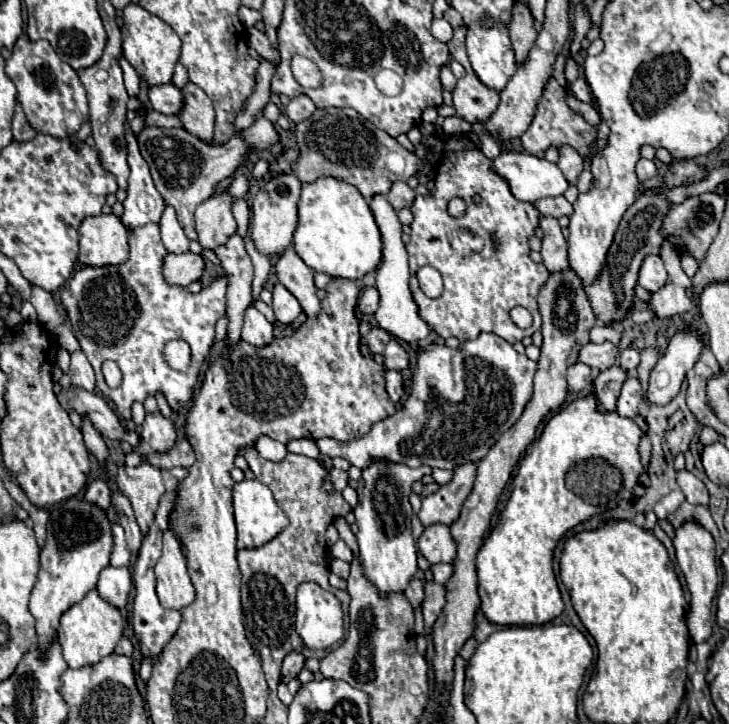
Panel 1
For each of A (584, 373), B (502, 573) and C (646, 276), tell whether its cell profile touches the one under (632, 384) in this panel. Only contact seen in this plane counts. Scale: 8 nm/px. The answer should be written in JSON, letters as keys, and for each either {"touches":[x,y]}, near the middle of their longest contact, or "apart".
{"A":"apart","B":{"touches":[622,415]},"C":"apart"}

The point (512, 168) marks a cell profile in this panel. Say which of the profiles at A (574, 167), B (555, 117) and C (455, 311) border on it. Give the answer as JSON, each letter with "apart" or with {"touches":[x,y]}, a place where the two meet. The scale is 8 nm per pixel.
{"A":{"touches":[563,174]},"B":{"touches":[533,154]},"C":{"touches":[509,186]}}

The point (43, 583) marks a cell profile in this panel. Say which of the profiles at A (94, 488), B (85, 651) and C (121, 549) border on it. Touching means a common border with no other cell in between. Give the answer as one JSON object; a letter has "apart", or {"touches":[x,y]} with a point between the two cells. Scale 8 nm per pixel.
{"A":{"touches":[93,503]},"B":{"touches":[69,607]},"C":{"touches":[112,545]}}

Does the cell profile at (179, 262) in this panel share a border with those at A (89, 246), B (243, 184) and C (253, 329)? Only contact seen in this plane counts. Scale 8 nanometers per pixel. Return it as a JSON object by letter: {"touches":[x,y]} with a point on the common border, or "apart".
{"A":"apart","B":"apart","C":"apart"}

